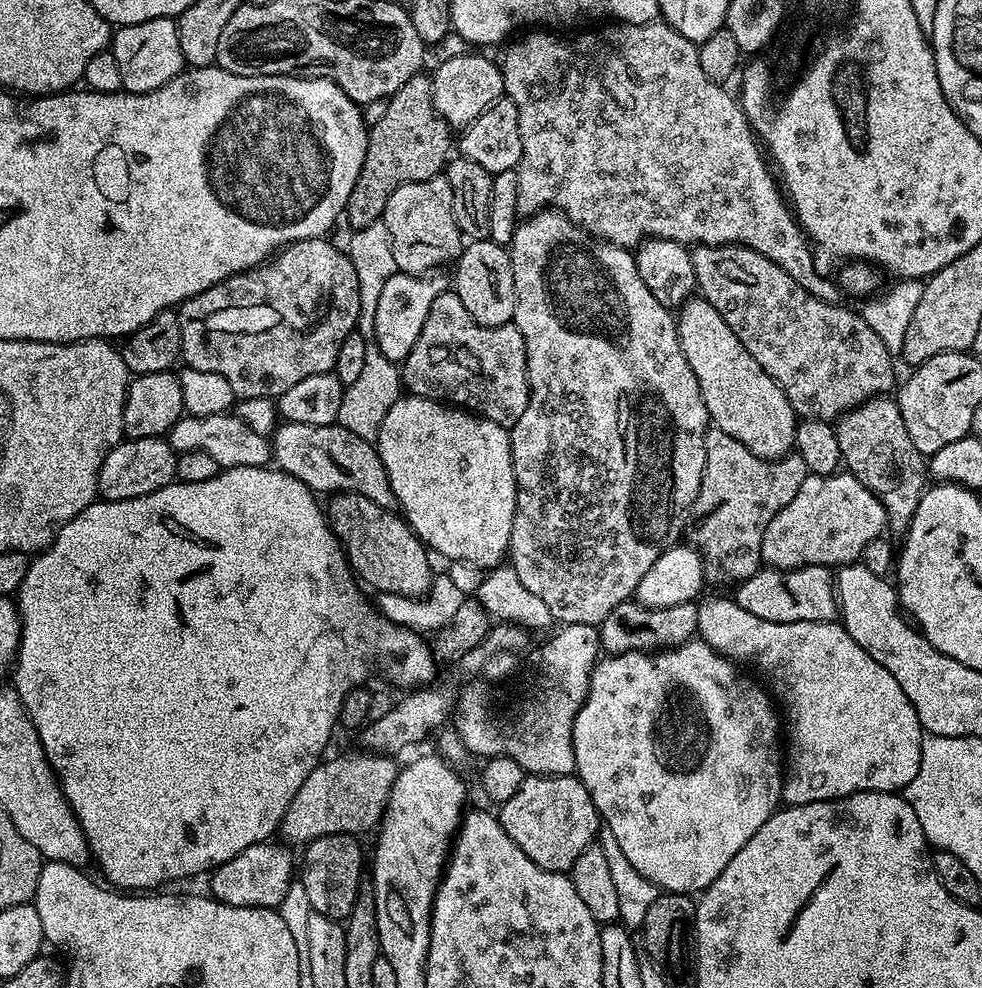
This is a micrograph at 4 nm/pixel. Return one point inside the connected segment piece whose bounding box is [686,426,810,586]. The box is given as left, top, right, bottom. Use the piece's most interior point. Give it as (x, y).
(740, 493)

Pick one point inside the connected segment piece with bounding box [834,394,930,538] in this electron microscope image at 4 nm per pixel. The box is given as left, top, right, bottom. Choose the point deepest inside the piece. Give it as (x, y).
(875, 447)

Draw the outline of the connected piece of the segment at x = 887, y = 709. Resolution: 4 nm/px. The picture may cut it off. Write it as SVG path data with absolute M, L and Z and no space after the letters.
M712 596L709 600L701 599L698 604L698 626L696 631L699 639L704 640L708 645L719 652L721 656L727 656L733 662L745 660L748 664L753 664L766 681L775 703L782 709L782 720L786 725L786 771L784 773L784 794L782 797L785 805L809 804L819 800L837 800L840 796L849 796L855 792L895 792L899 793L912 779L914 774L918 774L918 766L922 762L922 738L926 735L920 726L920 719L910 702L906 698L906 693L902 691L902 686L898 686L898 681L886 666L878 666L854 638L844 629L843 623L829 622L819 624L818 622L766 622L762 618L754 618L750 610L746 610L742 605L737 604L735 599L724 596Z

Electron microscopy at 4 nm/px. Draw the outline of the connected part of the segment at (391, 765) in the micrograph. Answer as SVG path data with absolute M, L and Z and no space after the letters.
M359 751L352 752L349 756L336 756L333 760L321 759L316 769L306 778L306 782L298 786L298 794L294 794L278 829L279 835L284 835L283 839L289 845L306 846L312 840L334 834L361 834L360 832L370 831L372 827L375 829L381 823L384 810L388 806L390 790L396 781L398 764L392 761L395 759L391 755Z

